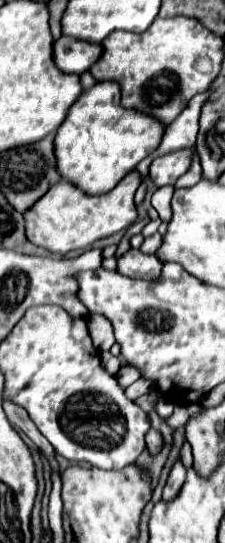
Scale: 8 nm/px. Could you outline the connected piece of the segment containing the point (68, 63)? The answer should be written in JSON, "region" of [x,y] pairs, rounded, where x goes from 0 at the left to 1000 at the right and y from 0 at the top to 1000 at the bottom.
{"region":[[[284,64],[240,79],[240,112],[276,131],[356,138],[444,109],[453,94],[462,90],[444,79],[400,79]]]}

